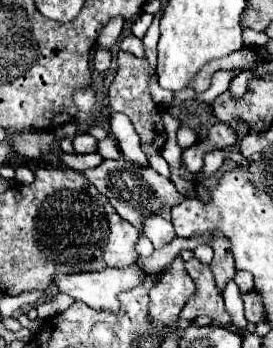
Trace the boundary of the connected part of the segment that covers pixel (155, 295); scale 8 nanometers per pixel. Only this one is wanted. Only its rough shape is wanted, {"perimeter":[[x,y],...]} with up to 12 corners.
{"perimeter":[[178,256],[150,290],[156,328],[174,324],[196,286]]}

